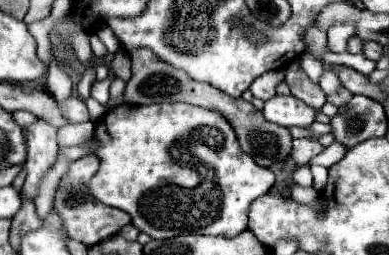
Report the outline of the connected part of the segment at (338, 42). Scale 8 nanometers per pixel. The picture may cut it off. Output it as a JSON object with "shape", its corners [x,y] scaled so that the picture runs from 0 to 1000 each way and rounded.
{"shape":[[[892,94],[853,102],[841,129],[841,165],[848,196],[859,208],[889,204],[895,149],[910,137],[910,102]]]}

